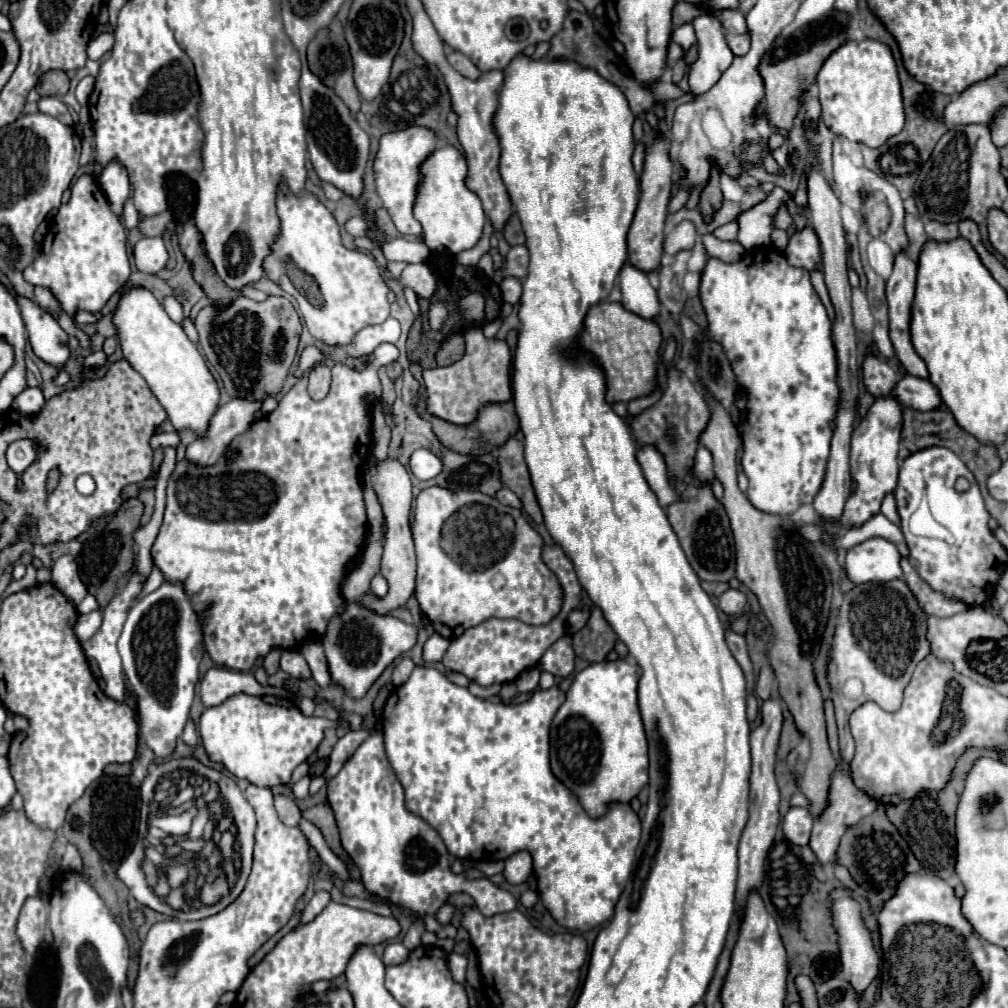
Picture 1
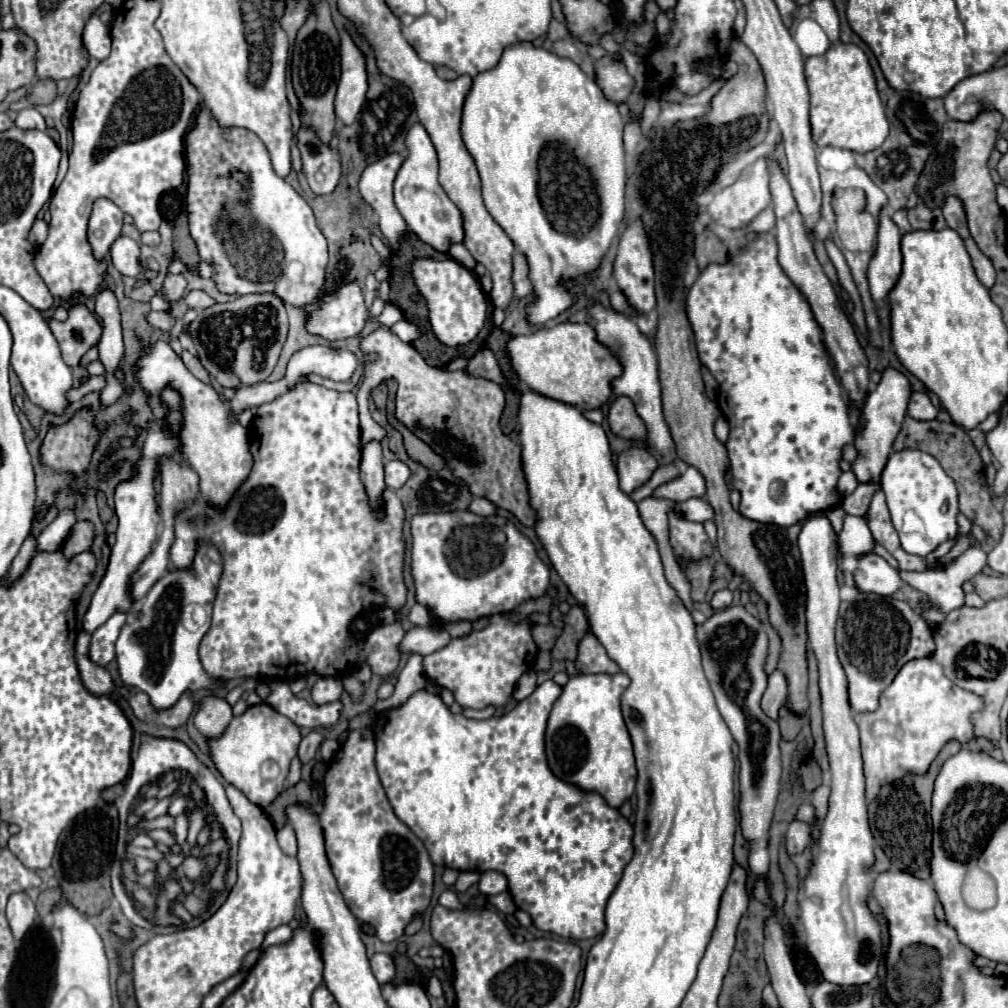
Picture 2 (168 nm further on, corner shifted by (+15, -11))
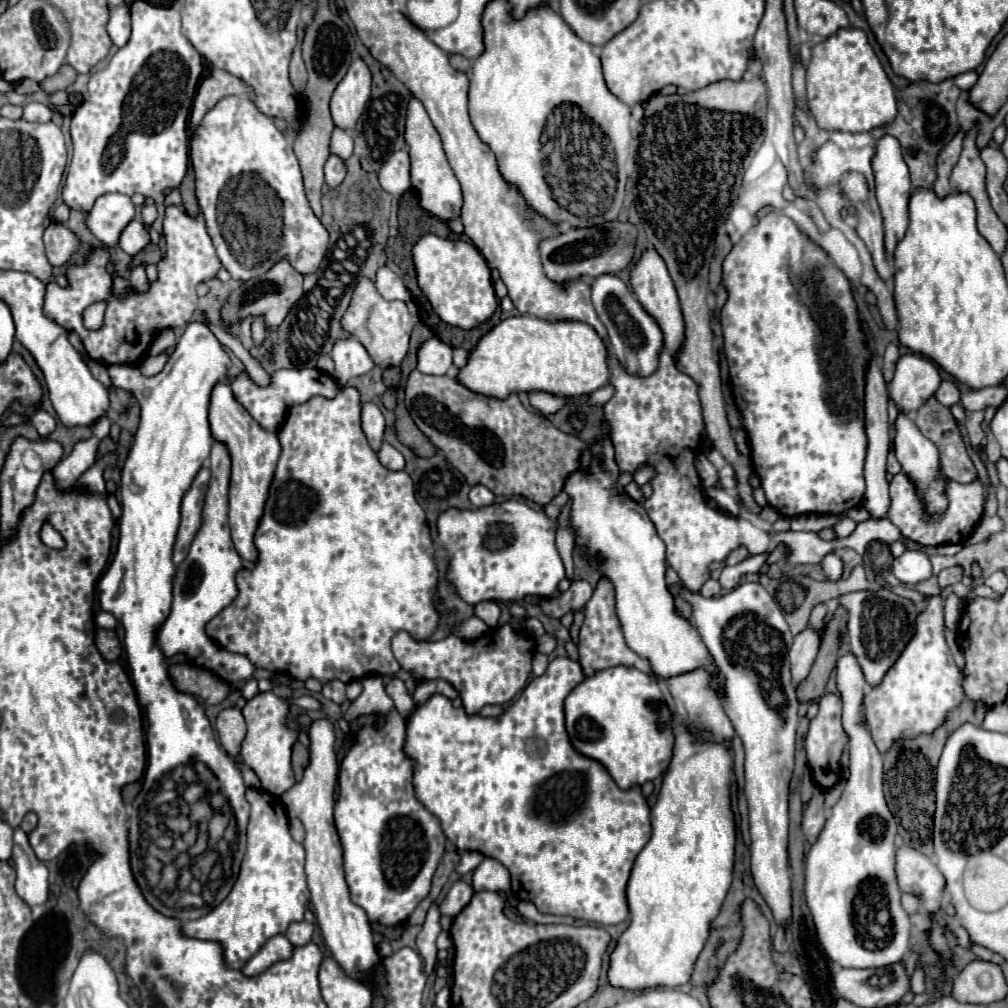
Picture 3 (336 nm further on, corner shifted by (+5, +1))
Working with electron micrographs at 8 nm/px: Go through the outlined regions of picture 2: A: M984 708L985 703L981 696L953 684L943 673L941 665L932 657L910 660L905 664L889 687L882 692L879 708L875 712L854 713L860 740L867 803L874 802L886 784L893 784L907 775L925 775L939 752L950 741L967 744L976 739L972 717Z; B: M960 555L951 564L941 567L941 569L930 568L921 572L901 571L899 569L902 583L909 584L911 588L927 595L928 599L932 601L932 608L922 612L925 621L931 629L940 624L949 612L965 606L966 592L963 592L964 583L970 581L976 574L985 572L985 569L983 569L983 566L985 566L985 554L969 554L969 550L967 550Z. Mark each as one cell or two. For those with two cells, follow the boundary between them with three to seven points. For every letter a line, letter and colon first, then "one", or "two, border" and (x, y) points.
A: one
B: one

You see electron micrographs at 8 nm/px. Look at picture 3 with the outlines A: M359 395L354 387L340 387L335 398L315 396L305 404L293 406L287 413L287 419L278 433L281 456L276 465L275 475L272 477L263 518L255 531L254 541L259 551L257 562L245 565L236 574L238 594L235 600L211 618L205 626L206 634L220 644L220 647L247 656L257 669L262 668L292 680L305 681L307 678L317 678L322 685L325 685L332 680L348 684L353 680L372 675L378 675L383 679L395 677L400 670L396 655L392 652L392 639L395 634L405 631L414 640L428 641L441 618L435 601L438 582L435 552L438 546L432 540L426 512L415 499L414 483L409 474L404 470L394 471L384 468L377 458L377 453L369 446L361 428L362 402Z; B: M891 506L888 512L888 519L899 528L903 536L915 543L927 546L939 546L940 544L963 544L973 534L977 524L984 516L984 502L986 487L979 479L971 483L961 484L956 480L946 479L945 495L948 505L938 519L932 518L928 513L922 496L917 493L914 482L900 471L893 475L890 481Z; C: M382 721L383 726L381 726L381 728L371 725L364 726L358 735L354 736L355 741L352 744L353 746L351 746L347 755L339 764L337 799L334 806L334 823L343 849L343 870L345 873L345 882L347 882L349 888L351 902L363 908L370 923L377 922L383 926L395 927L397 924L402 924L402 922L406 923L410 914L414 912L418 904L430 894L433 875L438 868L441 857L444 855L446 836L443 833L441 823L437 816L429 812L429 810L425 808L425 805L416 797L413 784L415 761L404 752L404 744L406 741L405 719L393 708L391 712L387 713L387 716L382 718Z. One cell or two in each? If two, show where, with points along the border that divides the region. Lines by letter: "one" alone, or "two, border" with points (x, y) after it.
A: one
B: one
C: one

